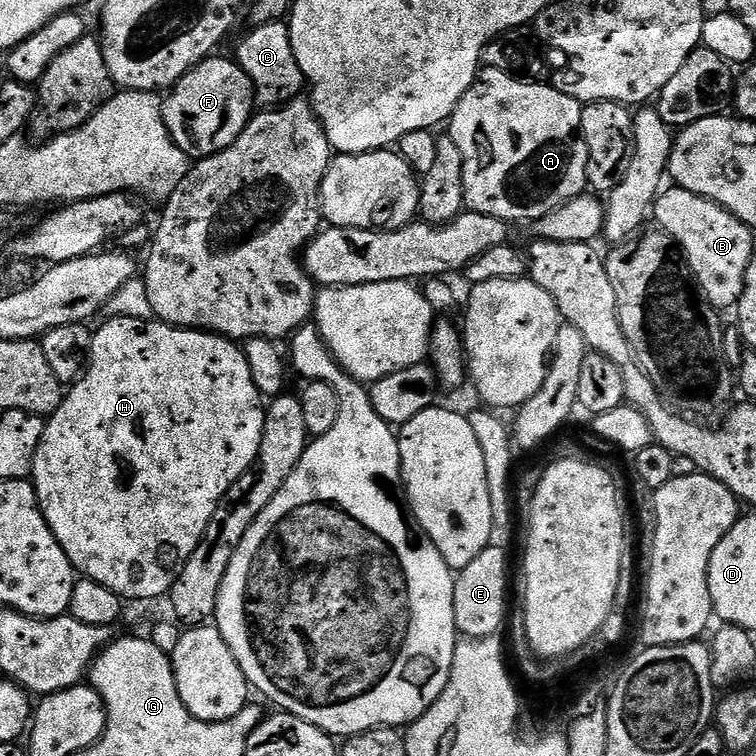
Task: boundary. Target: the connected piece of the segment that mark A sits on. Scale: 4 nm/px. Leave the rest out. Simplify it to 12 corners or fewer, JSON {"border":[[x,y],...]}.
{"border":[[485,67],[450,117],[464,202],[531,222],[588,188],[579,100]]}

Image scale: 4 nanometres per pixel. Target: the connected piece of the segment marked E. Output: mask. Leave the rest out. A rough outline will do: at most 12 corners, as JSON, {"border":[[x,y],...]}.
{"border":[[490,546],[455,573],[454,622],[496,636],[508,612],[508,556]]}

